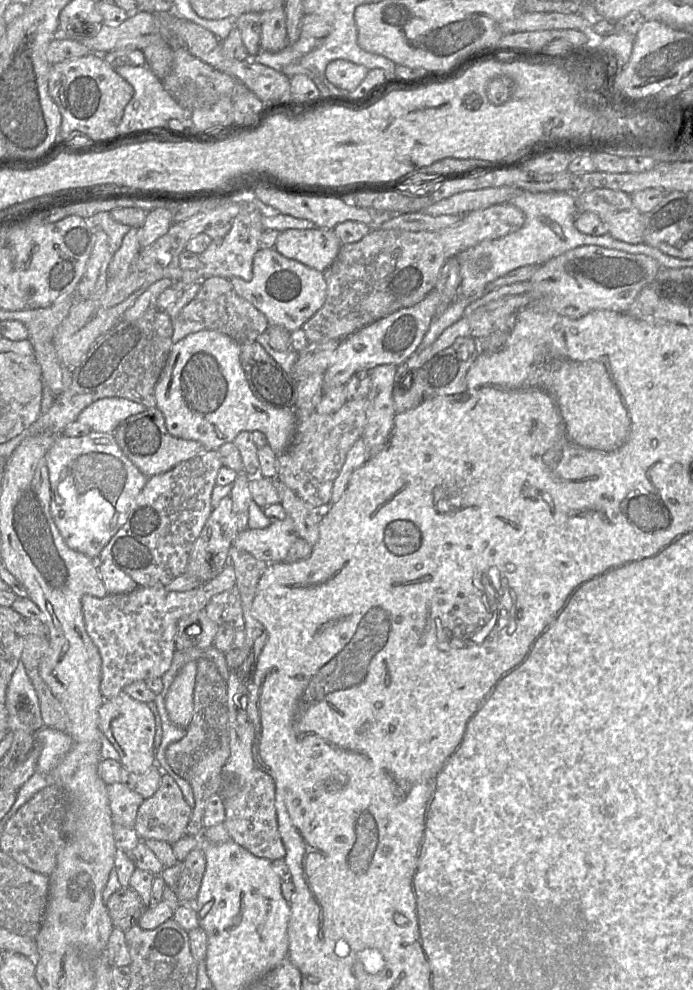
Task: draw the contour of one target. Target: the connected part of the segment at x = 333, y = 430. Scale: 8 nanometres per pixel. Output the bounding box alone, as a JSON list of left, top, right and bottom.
[276,400,367,510]

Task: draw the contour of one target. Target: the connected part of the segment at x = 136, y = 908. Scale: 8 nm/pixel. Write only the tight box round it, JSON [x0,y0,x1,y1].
[107,886,147,932]

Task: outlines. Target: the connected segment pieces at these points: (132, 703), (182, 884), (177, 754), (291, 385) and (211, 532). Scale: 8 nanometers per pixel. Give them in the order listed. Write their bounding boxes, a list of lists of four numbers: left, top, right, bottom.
[[99,692,156,774],[176,849,206,903],[165,659,230,836],[240,341,297,408],[186,495,237,585]]

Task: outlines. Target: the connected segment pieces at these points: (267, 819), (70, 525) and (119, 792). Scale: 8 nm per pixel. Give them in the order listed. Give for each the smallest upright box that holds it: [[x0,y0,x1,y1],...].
[[224,767,286,861],[46,397,149,561],[107,782,144,827]]

